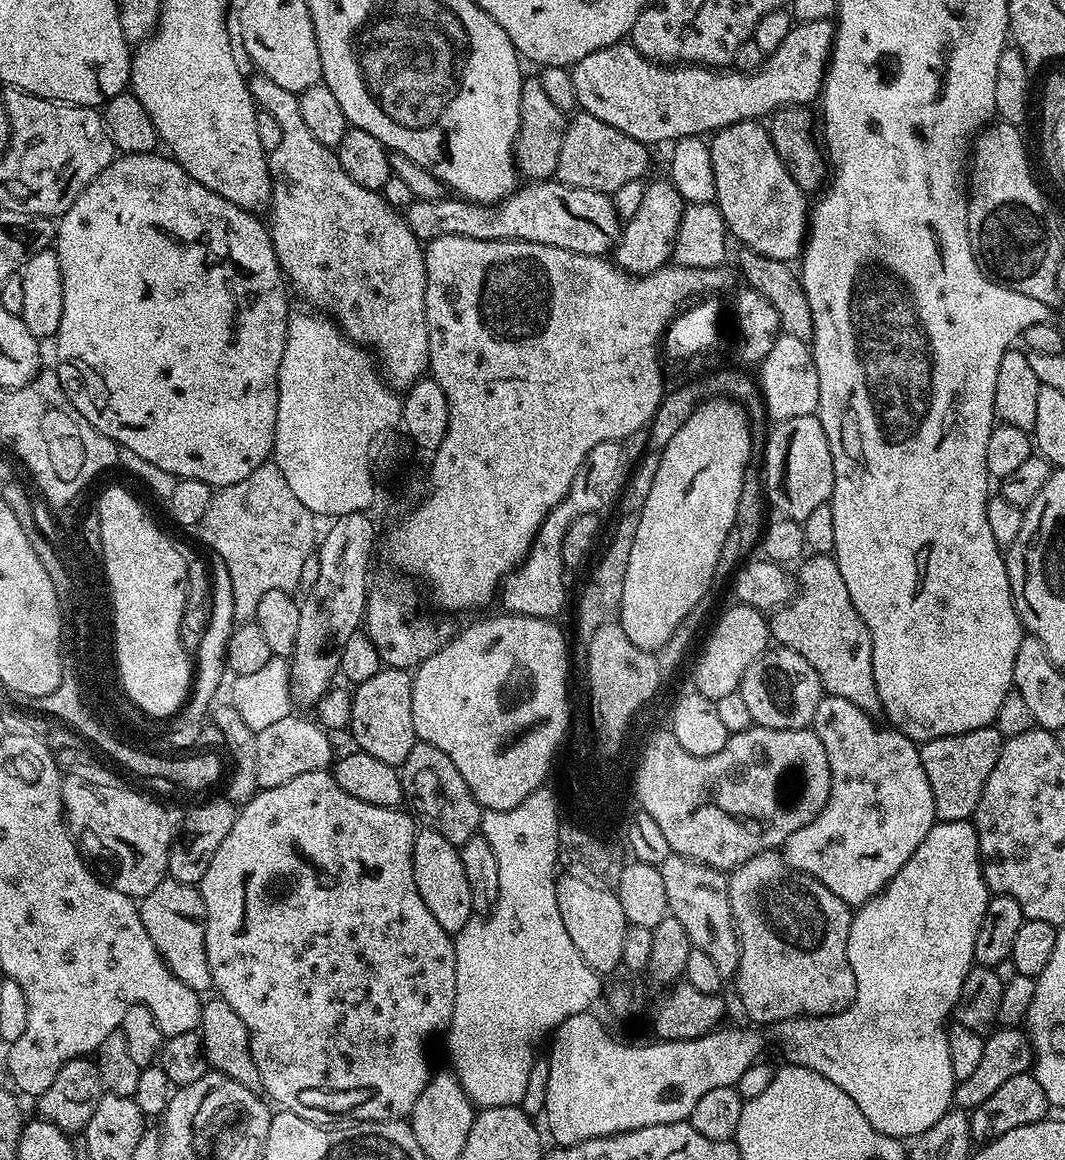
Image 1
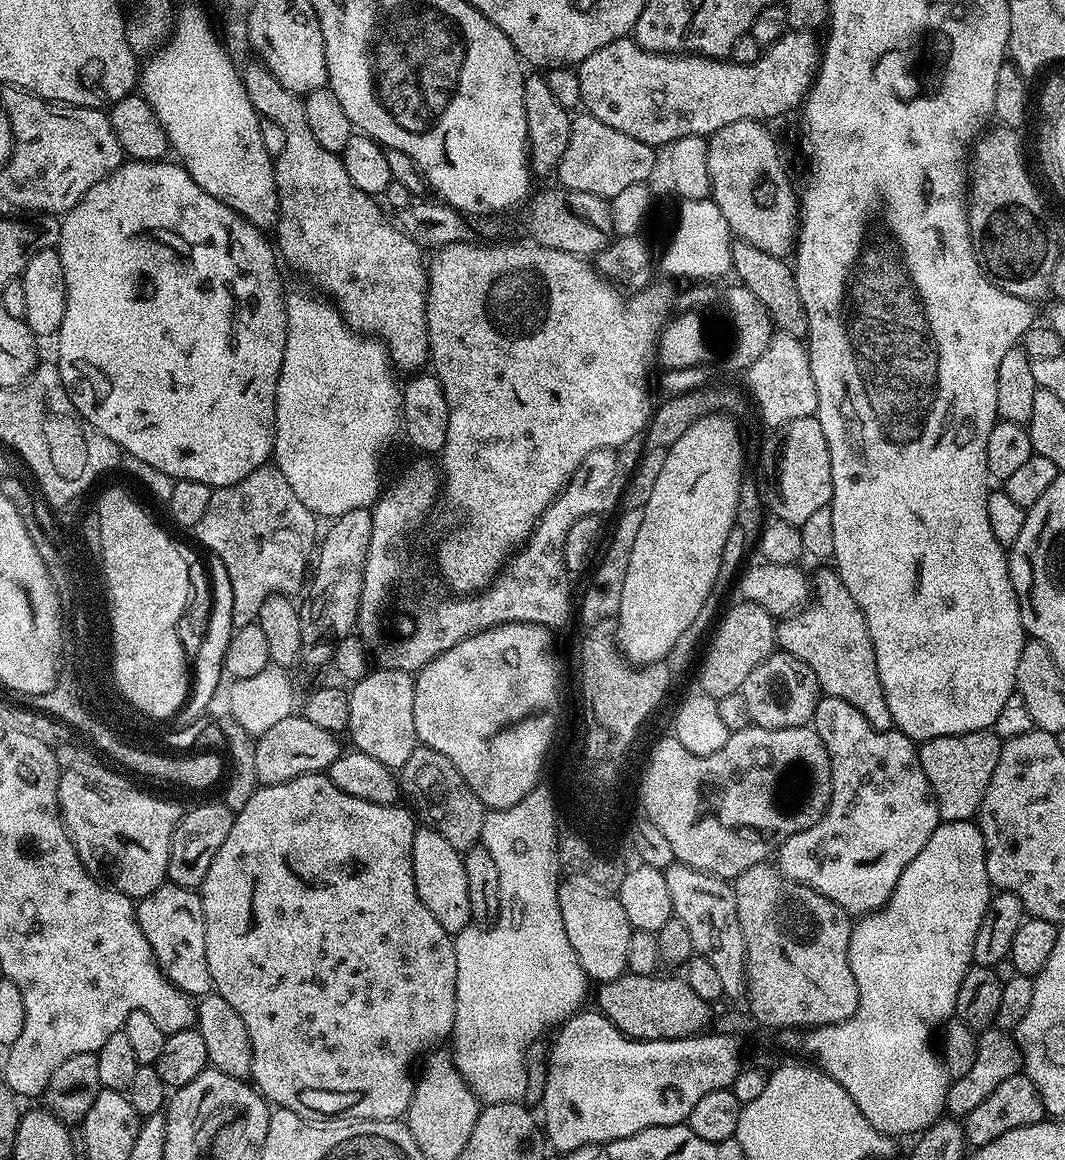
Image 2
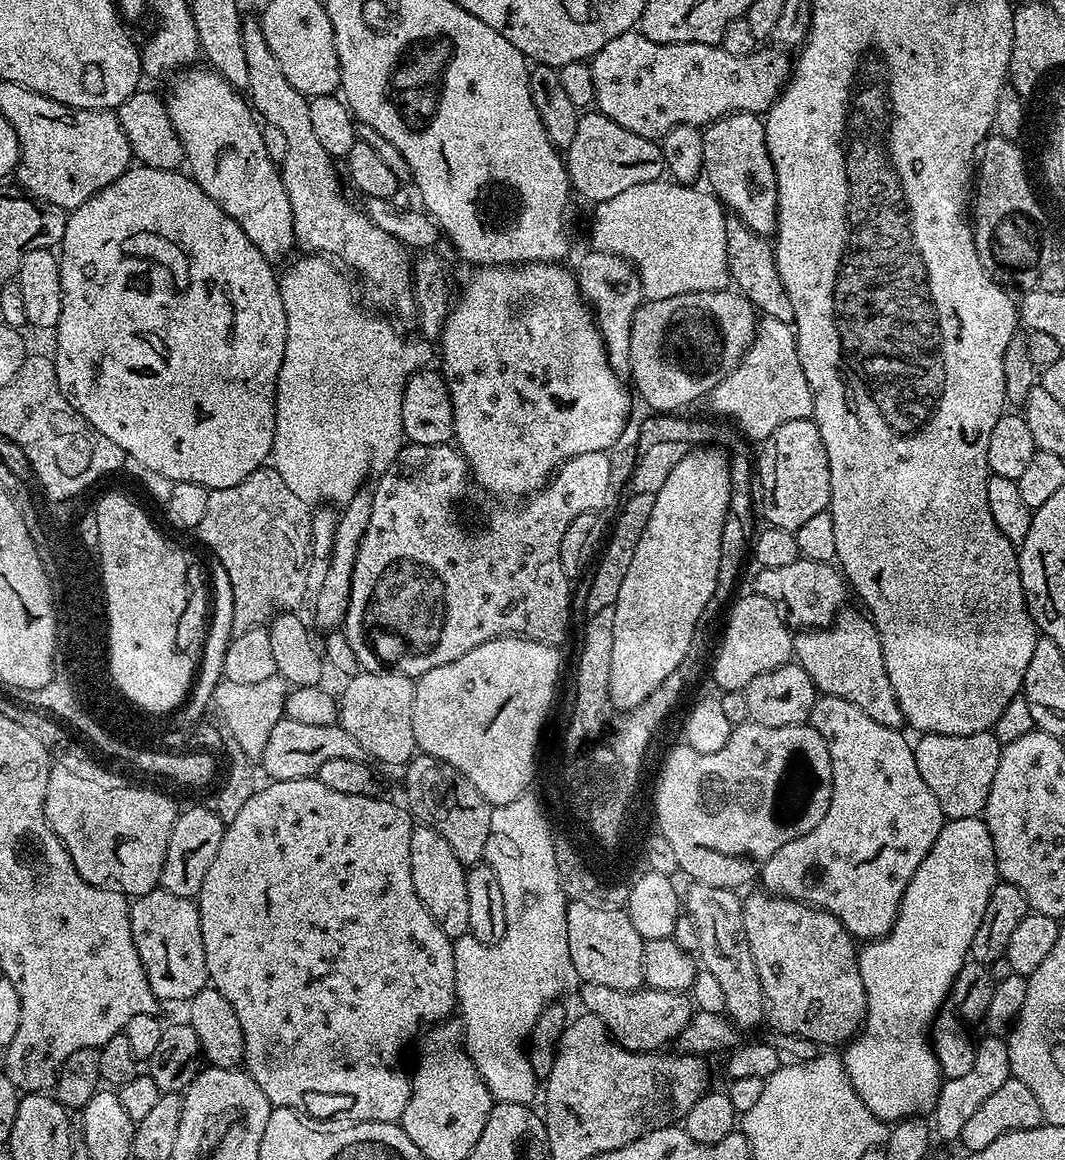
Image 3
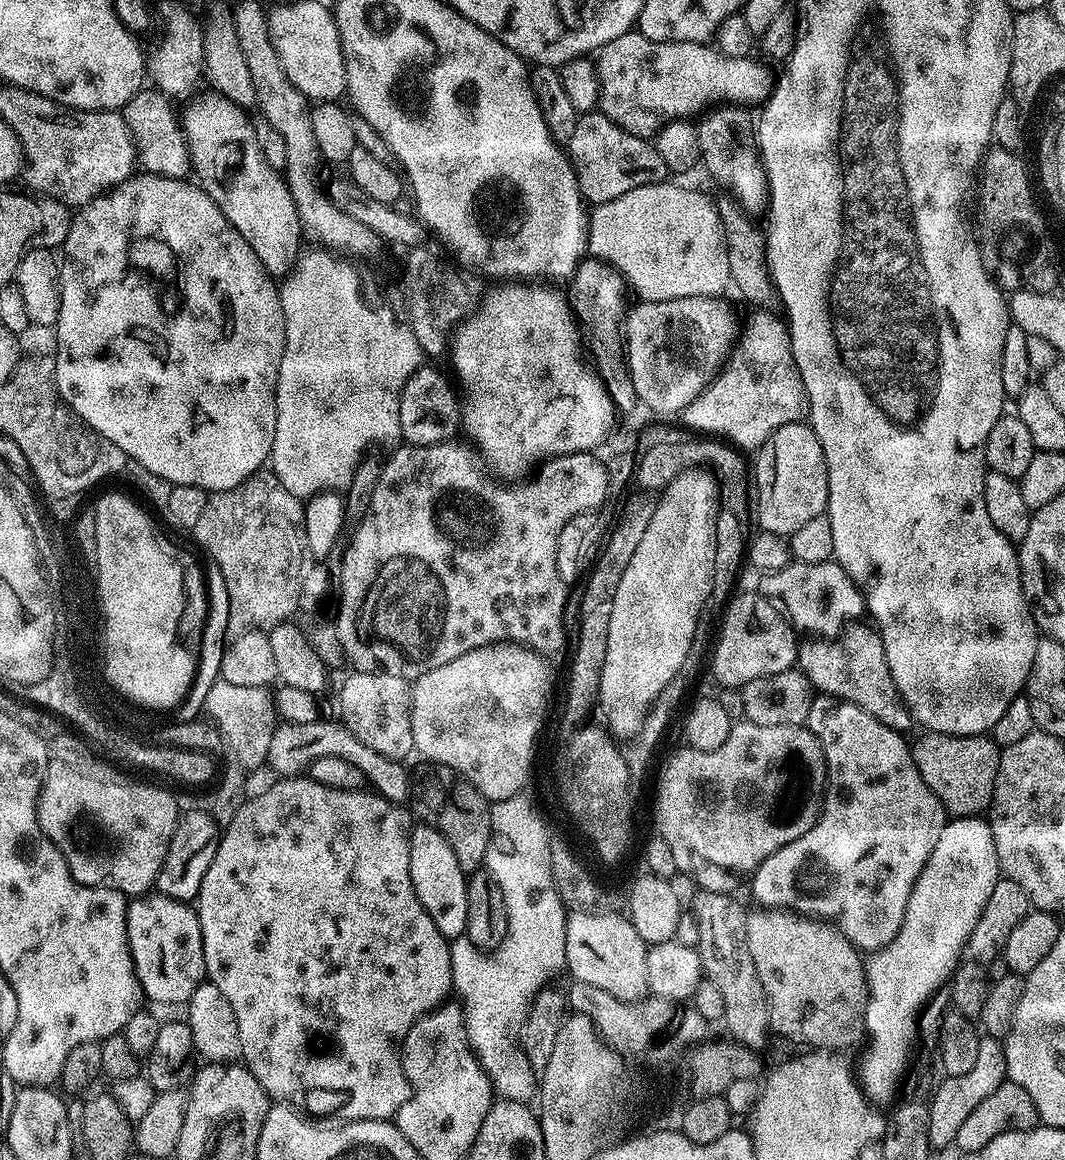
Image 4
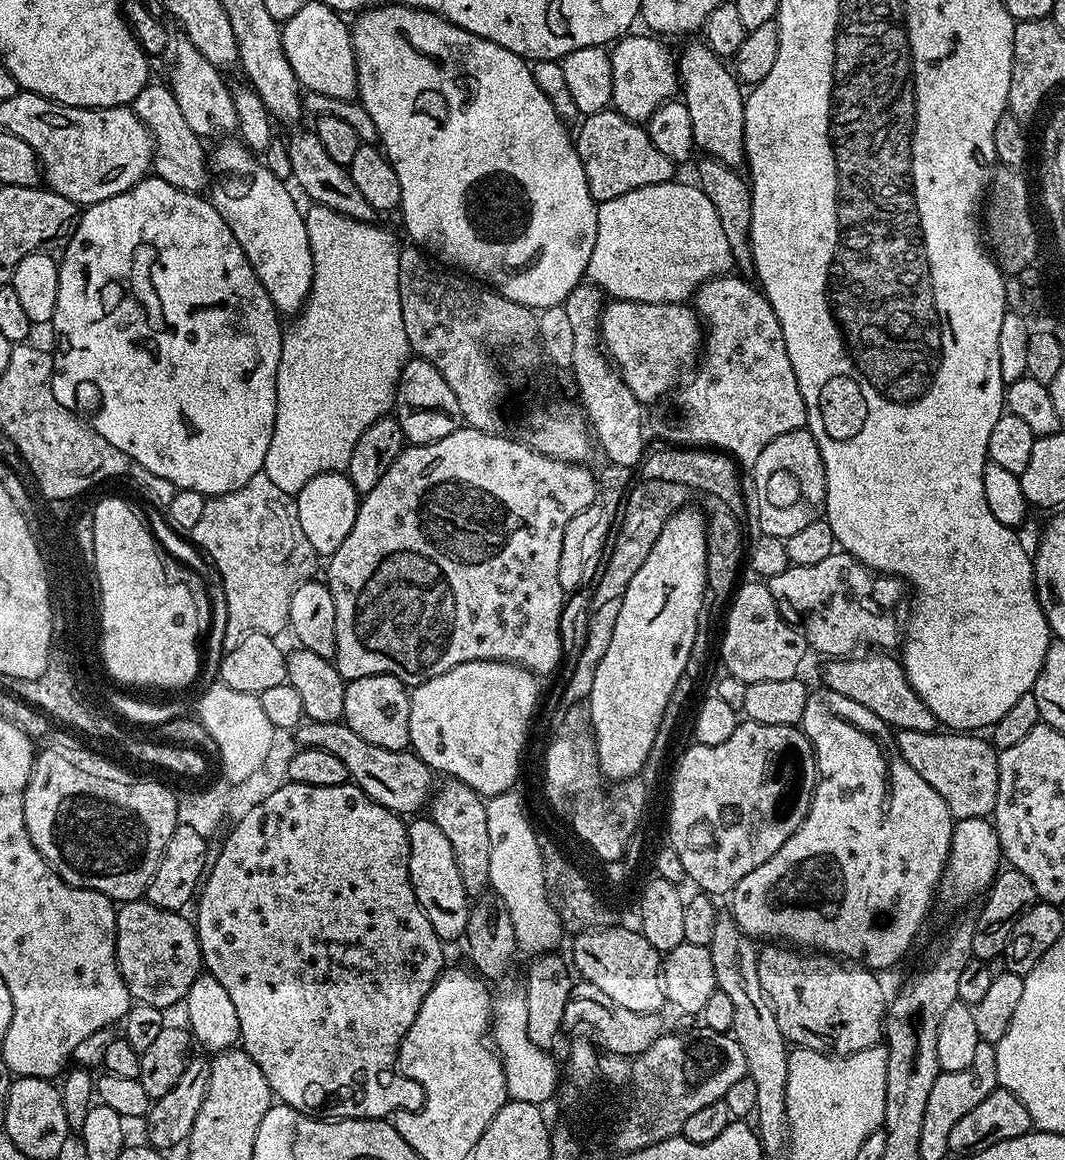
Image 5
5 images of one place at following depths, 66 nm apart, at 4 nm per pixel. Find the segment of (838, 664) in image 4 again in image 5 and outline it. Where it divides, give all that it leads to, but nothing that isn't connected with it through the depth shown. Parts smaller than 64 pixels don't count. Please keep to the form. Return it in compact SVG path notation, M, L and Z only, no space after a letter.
M853 654L847 658L829 659L825 663L828 665L824 668L823 687L834 690L846 698L850 698L850 702L858 702L858 706L866 706L866 710L870 710L875 716L882 718L882 722L887 724L889 729L922 730L923 732L937 731L938 722L934 718L934 714L930 714L930 706L926 706L926 702L922 702L922 698L918 698L914 686L910 686L910 682L906 678L903 663L897 657L895 660L892 654L872 654L876 656L860 655L864 654Z

